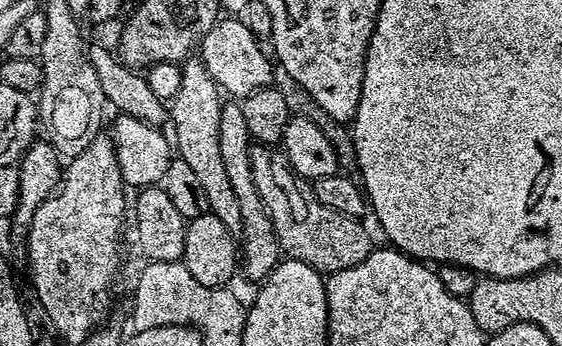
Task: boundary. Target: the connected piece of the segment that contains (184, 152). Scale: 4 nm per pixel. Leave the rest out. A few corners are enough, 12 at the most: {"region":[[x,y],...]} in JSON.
{"region":[[202,58],[181,66],[169,100],[178,158],[210,214],[242,236],[221,158],[224,96]]}

